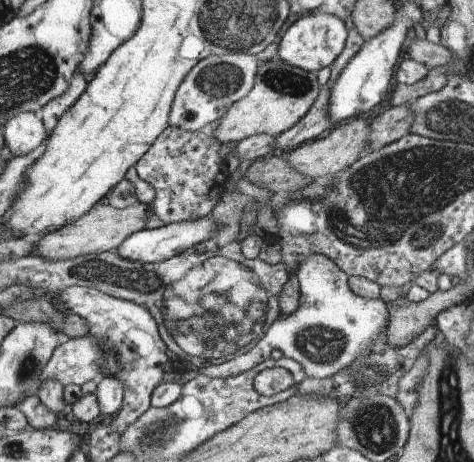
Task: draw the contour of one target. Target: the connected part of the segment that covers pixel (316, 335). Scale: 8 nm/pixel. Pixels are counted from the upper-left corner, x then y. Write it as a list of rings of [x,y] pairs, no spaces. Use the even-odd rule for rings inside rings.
[[[312,255],[296,270],[302,301],[292,315],[280,315],[265,331],[264,337],[250,349],[238,353],[224,363],[200,368],[200,374],[210,379],[226,379],[260,365],[276,355],[297,361],[308,378],[324,379],[341,373],[366,353],[370,343],[376,343],[378,335],[389,325],[389,313],[384,300],[373,300],[356,295],[350,285],[350,276],[330,257]]]

